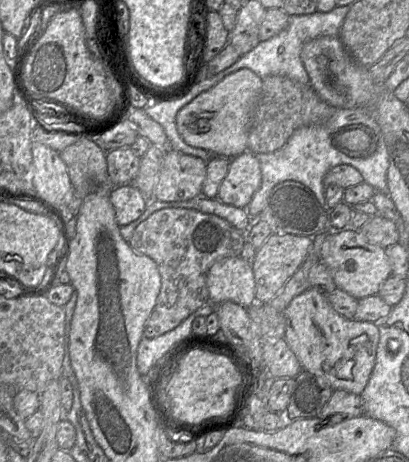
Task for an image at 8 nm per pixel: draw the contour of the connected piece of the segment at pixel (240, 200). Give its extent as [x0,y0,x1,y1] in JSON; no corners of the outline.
[217,151,262,209]

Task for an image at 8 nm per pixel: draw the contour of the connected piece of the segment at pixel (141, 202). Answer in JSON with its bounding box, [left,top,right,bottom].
[109,184,146,227]

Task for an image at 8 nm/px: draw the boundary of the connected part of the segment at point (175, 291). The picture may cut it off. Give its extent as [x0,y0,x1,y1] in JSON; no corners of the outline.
[128,208,245,338]

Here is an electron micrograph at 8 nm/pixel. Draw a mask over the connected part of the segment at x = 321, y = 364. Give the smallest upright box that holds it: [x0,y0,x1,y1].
[283,288,379,395]

